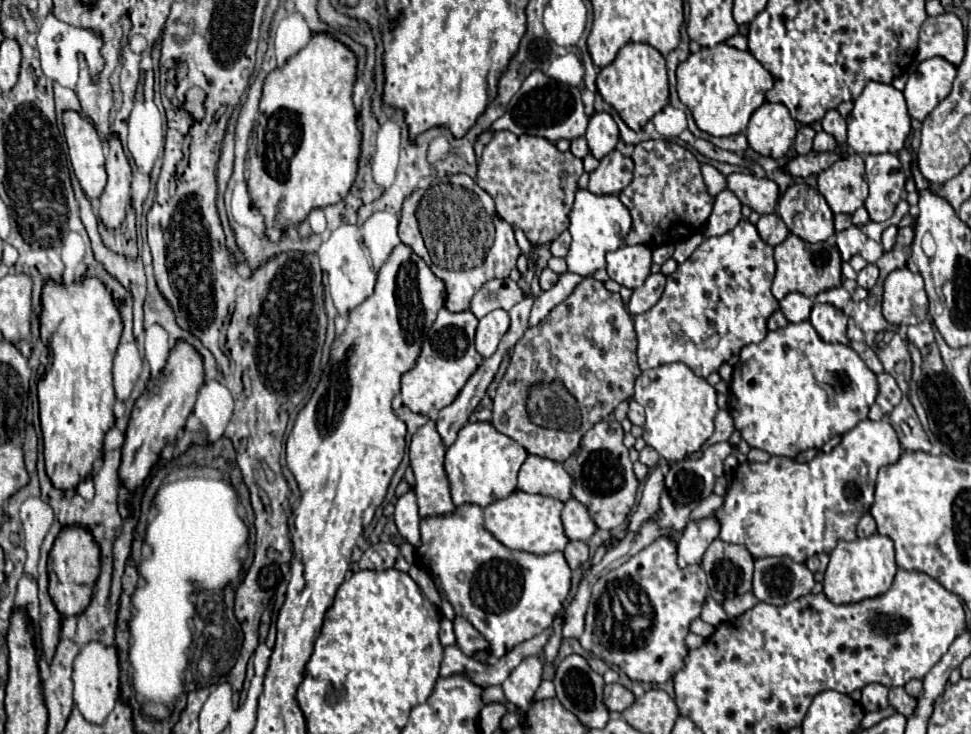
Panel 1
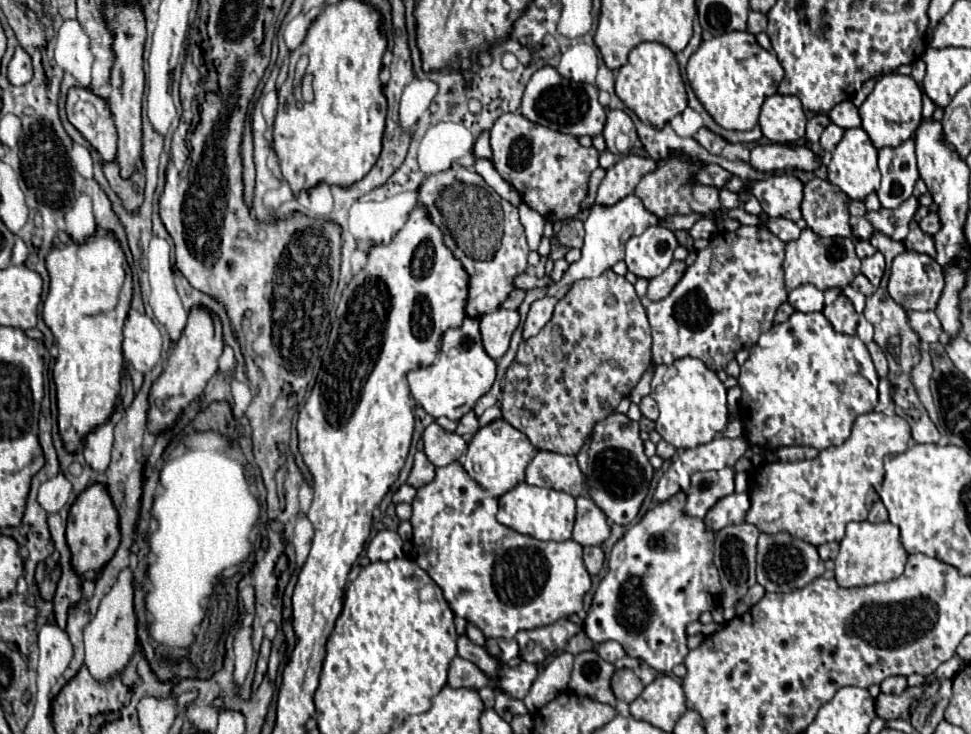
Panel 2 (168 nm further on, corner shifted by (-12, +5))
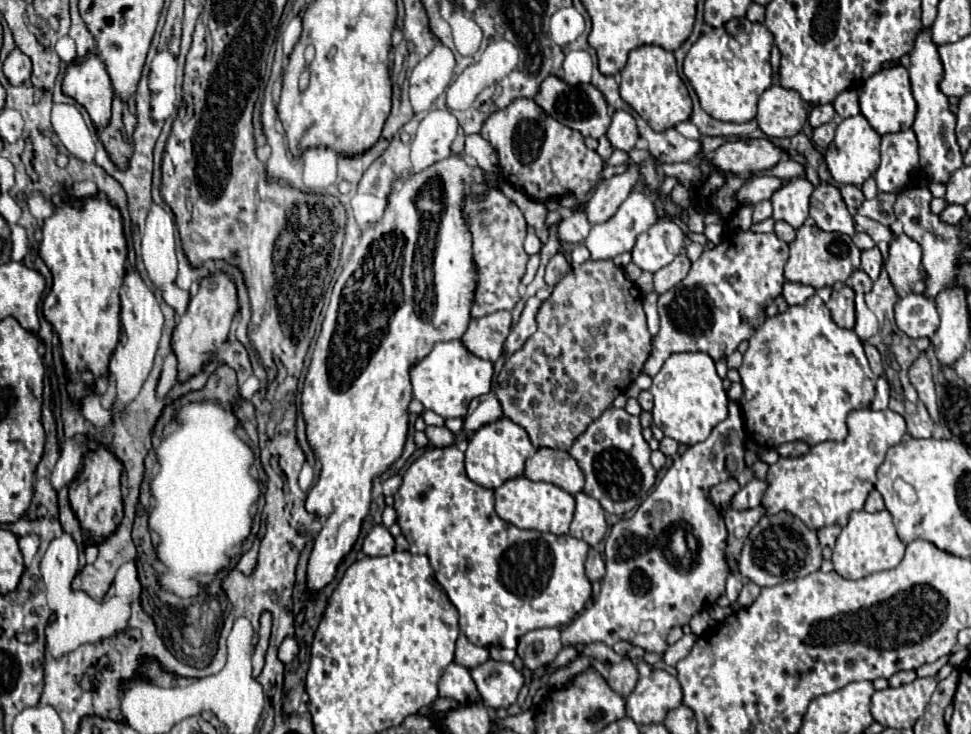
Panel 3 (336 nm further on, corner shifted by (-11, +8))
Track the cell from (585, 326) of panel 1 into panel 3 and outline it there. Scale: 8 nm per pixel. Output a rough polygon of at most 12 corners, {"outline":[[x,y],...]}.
{"outline":[[586,260],[542,302],[494,390],[568,450],[640,374],[640,292]]}

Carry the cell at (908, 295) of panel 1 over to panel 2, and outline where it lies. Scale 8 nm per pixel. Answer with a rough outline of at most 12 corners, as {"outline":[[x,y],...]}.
{"outline":[[929,255],[893,259],[889,295],[905,311],[935,311],[943,269]]}

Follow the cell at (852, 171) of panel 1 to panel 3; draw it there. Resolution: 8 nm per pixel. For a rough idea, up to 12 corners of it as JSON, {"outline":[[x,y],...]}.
{"outline":[[858,114],[840,120],[826,150],[838,184],[878,170],[880,136]]}

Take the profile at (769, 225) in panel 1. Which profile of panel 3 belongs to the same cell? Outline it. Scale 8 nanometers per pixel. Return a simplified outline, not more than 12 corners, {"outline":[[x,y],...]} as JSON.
{"outline":[[776,222],[774,232],[788,244],[796,238],[796,230],[786,222]]}

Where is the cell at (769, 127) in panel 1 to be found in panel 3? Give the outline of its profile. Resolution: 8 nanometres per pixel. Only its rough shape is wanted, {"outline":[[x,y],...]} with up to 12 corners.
{"outline":[[770,86],[756,122],[766,136],[794,136],[808,112],[798,92]]}

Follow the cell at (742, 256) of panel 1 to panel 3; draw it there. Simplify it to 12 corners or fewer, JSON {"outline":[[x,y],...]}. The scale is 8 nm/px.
{"outline":[[736,232],[658,298],[642,372],[730,356],[780,296],[788,244]]}

